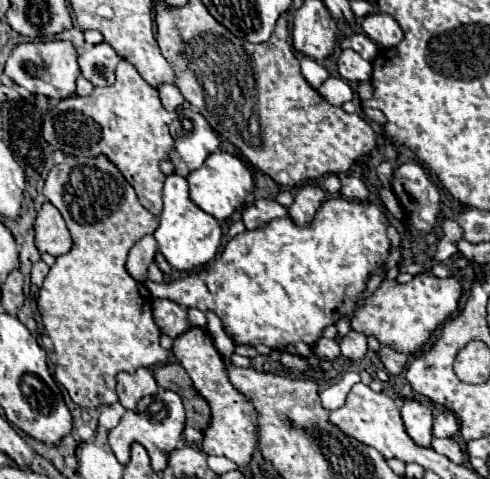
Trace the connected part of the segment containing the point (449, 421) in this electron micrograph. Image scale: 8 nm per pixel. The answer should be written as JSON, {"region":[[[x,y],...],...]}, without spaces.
{"region":[[[450,410],[440,412],[440,414],[434,418],[434,428],[432,428],[432,432],[434,432],[436,438],[452,438],[452,436],[458,432],[458,420],[456,420],[456,416],[452,416]]]}

